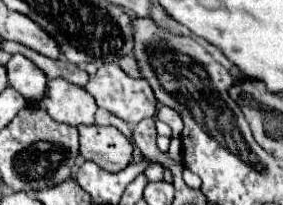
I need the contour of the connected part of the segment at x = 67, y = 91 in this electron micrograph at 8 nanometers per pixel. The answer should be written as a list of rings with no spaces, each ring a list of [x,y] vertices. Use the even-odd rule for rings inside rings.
[[[61,77],[47,83],[43,105],[51,119],[73,127],[93,125],[93,115],[97,111],[97,103],[91,93]]]

